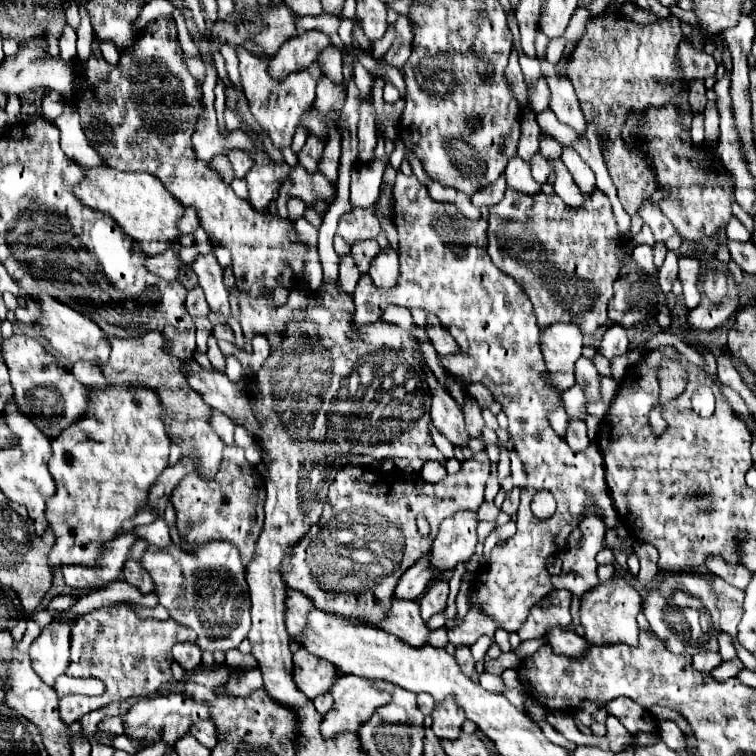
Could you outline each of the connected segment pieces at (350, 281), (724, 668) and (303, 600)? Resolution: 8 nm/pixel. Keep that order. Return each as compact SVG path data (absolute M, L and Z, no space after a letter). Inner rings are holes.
M351 254L339 256L339 258L341 258L341 262L339 262L339 278L337 278L335 284L337 284L337 288L339 288L341 292L345 292L345 294L351 296L361 274L359 274L359 268L355 266Z
M735 658L735 660L731 660L731 662L723 662L723 664L719 664L717 668L713 668L713 670L709 672L709 676L711 676L713 680L721 680L721 682L723 682L723 680L733 678L741 668L743 668L741 660Z
M287 590L287 632L289 636L301 636L305 632L307 614L315 608L313 600L299 592L299 590Z

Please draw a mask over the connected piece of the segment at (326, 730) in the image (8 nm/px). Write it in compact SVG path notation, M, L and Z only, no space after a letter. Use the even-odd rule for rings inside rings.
M347 674L330 689L334 698L333 708L323 716L321 736L325 740L335 738L339 732L357 732L367 722L375 708L387 704L391 698L387 692L375 690L367 680Z

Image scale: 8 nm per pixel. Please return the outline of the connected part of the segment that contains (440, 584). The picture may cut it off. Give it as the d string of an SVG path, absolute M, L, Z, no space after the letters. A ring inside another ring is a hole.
M437 580L435 584L431 584L429 590L419 598L423 620L429 620L433 614L445 610L447 596L449 596L449 582L447 580Z

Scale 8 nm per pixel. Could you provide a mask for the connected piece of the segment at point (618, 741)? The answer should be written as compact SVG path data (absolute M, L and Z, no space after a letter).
M609 714L605 726L607 726L607 738L611 742L611 752L619 752L623 746L633 744L633 736L623 728L623 724L615 716Z

